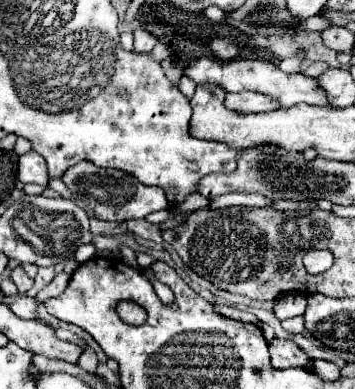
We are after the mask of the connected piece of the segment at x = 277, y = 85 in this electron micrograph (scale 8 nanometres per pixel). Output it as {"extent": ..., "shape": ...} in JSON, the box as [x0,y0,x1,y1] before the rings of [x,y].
{"extent":[186,59,330,107],"shape":[[[198,59],[192,61],[186,69],[186,73],[192,81],[196,83],[216,83],[220,87],[224,87],[226,91],[232,93],[240,93],[240,91],[256,91],[256,93],[264,93],[270,95],[274,99],[278,99],[280,107],[294,107],[298,103],[308,103],[308,105],[324,105],[330,107],[328,99],[326,99],[326,91],[322,91],[322,87],[318,87],[318,79],[308,77],[304,73],[284,73],[278,67],[274,67],[272,63],[266,61],[216,61],[216,59]]]}

